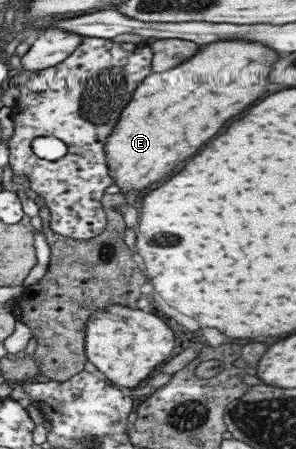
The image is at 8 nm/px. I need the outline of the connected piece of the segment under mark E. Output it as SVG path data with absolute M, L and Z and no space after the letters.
M217 40L203 44L172 69L149 73L135 87L104 144L113 186L124 195L130 188L139 194L157 180L171 176L229 118L261 98L267 88L267 72L277 60L279 54L267 46L247 40Z

